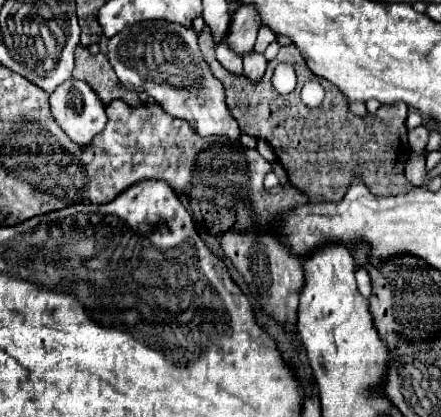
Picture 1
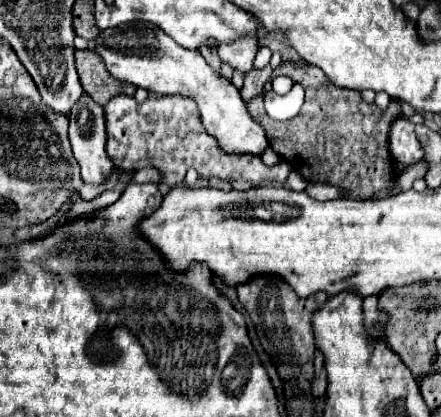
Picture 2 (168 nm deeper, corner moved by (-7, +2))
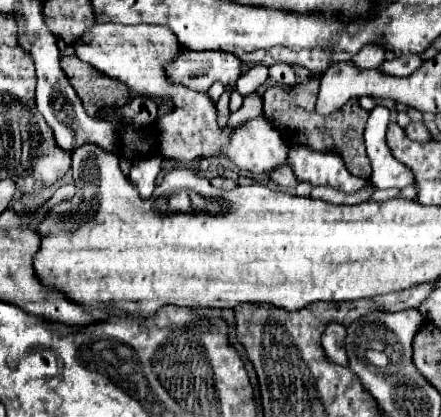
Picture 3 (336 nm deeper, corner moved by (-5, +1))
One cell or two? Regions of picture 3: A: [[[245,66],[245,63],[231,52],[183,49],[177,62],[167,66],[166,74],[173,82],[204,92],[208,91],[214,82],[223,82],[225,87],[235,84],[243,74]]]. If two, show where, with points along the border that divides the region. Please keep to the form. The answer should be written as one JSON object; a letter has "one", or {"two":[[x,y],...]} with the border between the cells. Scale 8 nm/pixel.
{"A":"one"}

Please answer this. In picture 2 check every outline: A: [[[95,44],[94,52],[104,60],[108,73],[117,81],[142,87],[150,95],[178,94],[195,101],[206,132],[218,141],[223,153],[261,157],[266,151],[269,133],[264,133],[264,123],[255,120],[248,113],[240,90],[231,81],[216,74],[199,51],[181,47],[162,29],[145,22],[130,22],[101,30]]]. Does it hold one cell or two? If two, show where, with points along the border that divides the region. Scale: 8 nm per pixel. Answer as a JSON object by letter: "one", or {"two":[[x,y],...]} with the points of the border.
{"A":"one"}

